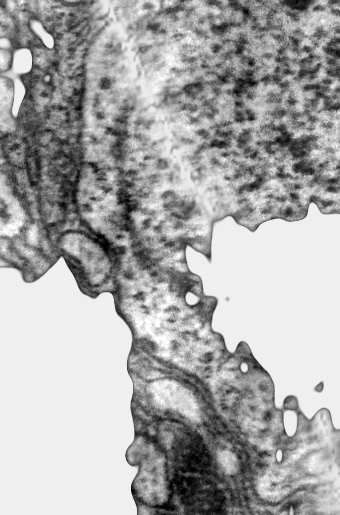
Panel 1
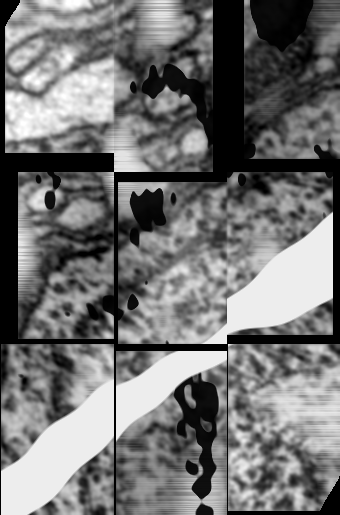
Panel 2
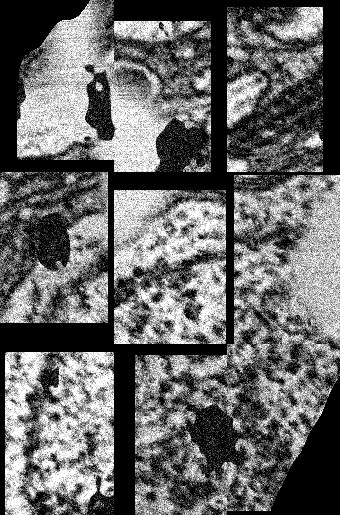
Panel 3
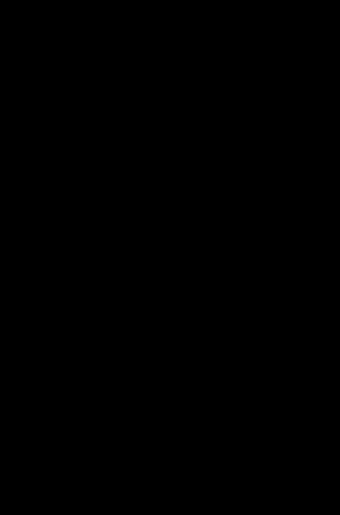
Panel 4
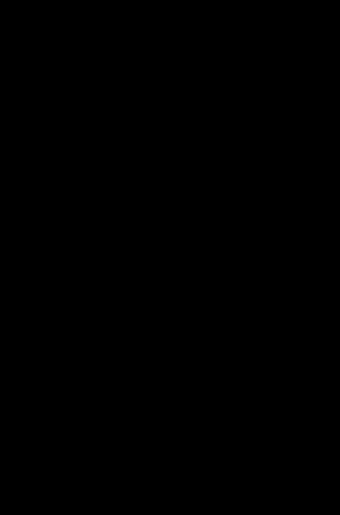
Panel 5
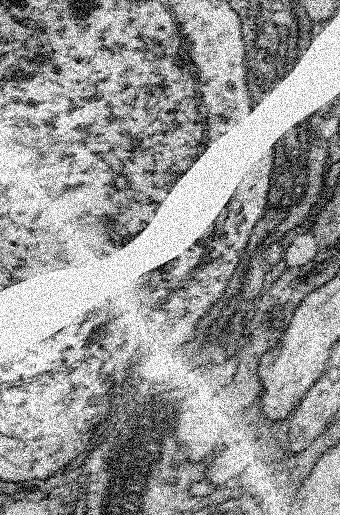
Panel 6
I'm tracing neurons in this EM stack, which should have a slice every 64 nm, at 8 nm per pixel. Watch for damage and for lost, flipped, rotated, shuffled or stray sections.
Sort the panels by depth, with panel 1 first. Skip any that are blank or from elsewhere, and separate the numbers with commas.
1, 3, 6, 2

